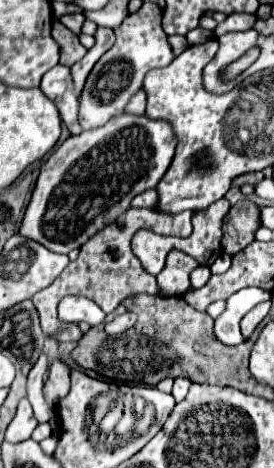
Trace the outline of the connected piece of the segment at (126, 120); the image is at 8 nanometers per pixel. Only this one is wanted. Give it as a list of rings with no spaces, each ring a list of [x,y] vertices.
[[[120,114],[96,130],[86,130],[78,136],[70,136],[54,154],[42,164],[30,204],[24,212],[18,234],[44,244],[48,250],[68,254],[74,248],[86,244],[96,232],[112,224],[122,212],[130,208],[136,194],[156,188],[160,178],[166,174],[176,150],[176,136],[168,122],[152,120],[146,114],[132,116]]]

